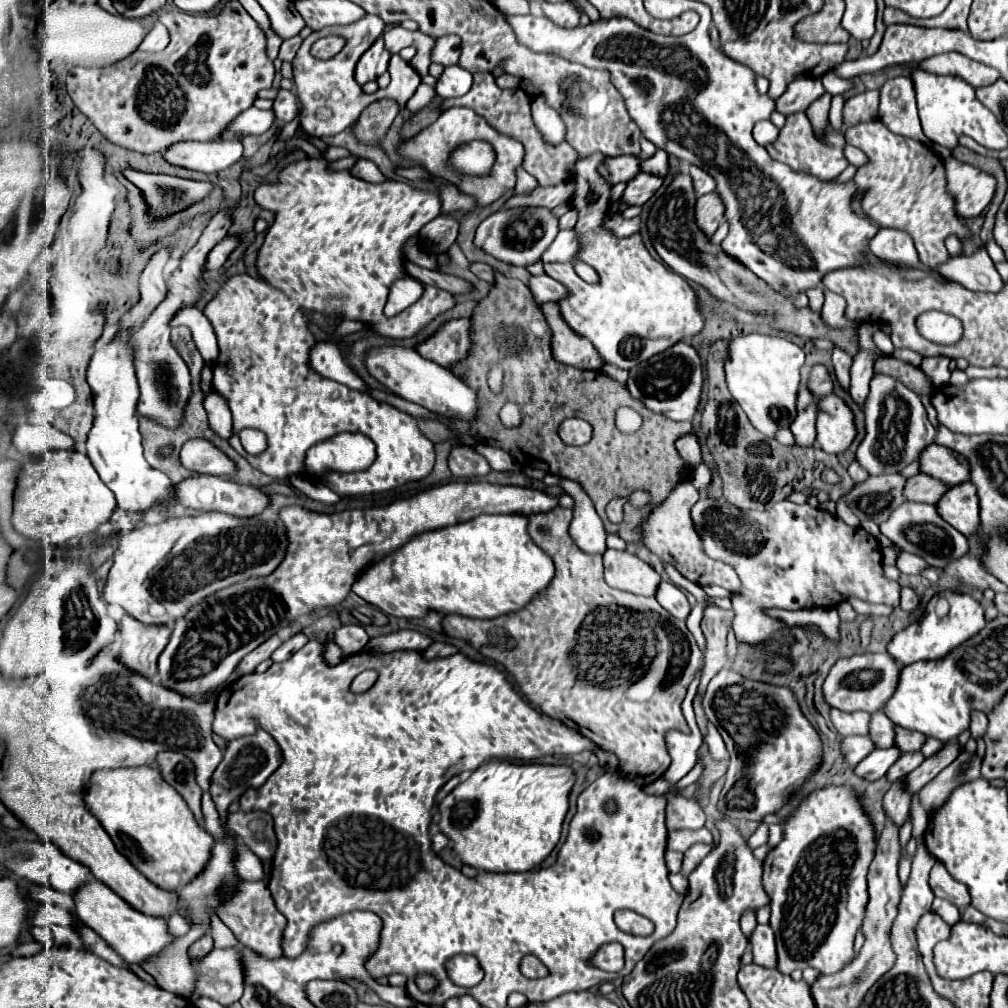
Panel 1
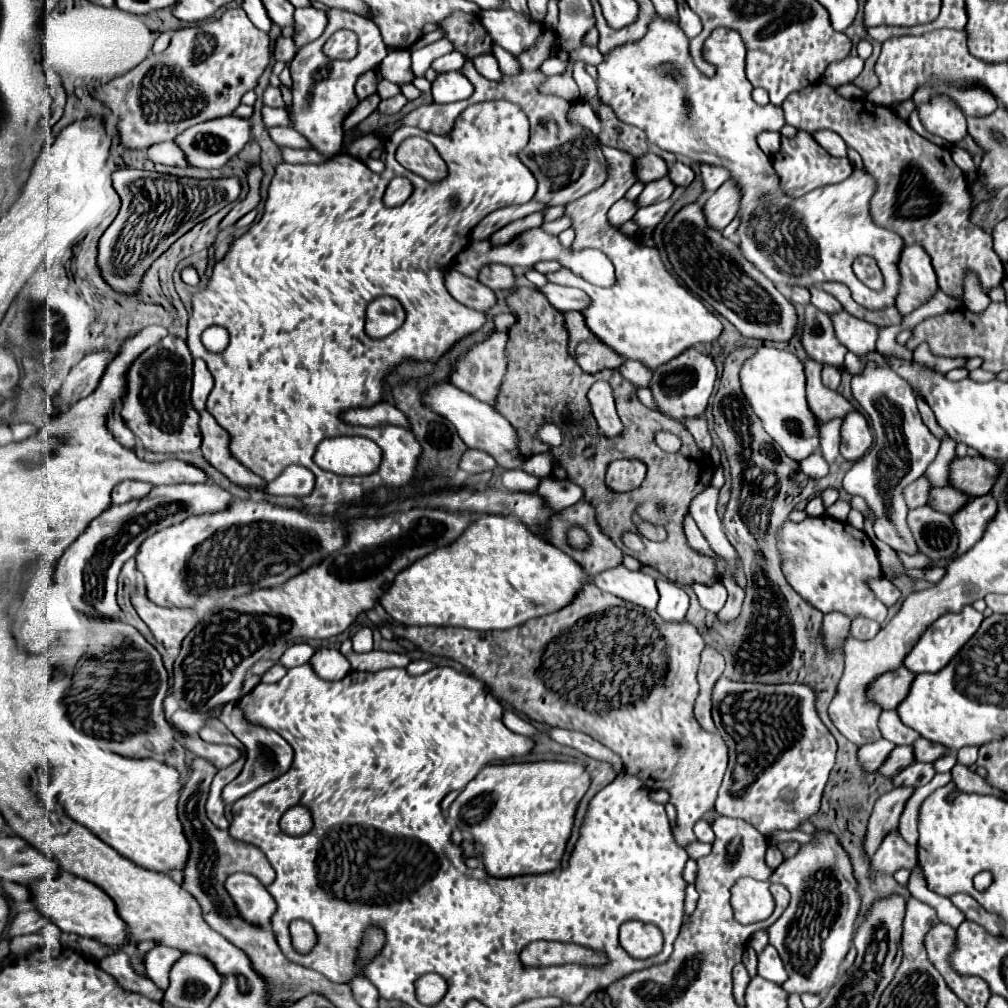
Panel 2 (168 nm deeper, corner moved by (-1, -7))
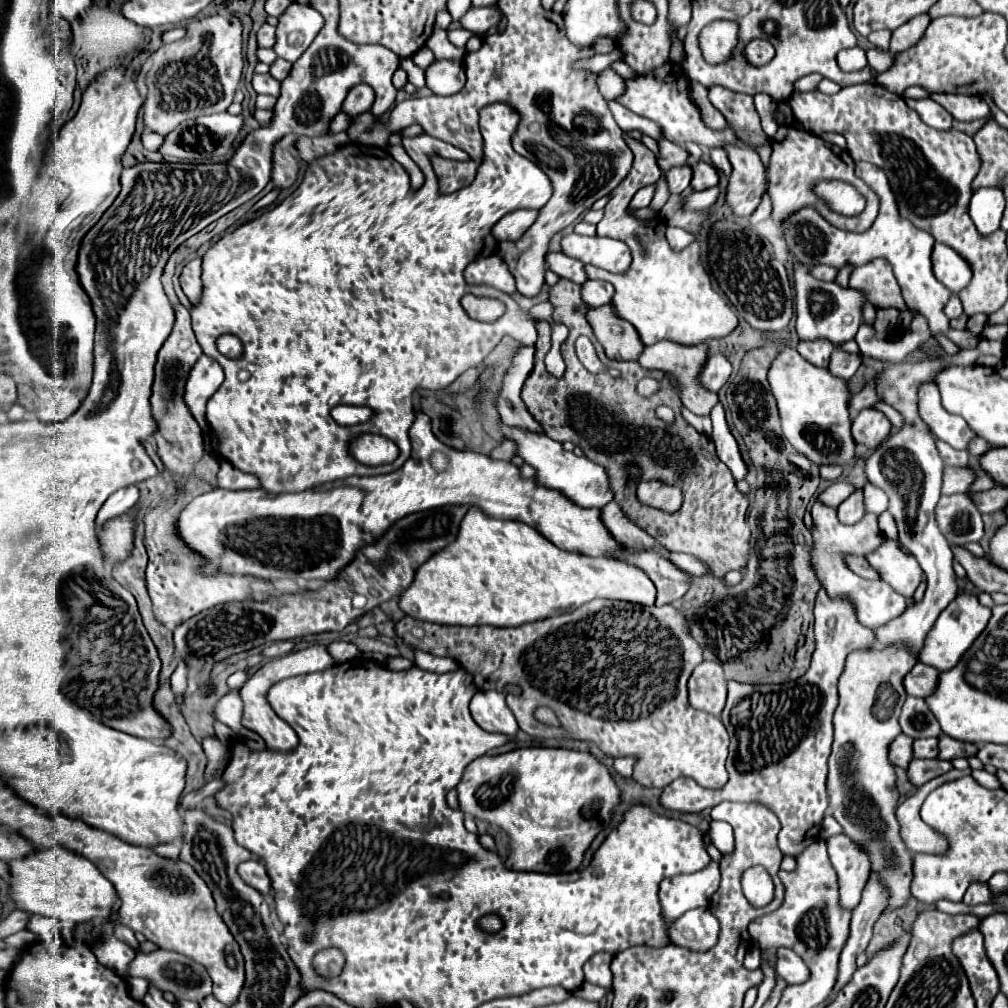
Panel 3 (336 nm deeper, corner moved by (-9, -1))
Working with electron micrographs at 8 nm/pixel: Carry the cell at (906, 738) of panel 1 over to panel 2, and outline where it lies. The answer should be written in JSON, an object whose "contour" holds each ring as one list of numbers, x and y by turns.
{"contour":[[919,738,917,744,913,744,913,748,915,748,915,760,917,762,929,762,931,764,931,762,935,762,947,754,945,746,933,744,931,740,925,740,925,738]]}

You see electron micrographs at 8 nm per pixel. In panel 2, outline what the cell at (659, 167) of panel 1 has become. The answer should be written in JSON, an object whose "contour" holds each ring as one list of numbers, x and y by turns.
{"contour":[[677,162,675,166,671,166,669,176,673,180,673,184,677,186,689,186,695,180,695,172,691,166,685,166,683,162]]}

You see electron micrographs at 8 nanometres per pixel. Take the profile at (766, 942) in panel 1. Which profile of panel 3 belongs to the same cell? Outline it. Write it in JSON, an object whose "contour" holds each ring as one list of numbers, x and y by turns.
{"contour":[[789,948,777,950,777,976,781,976,789,984,801,984,809,978,809,970,805,962]]}

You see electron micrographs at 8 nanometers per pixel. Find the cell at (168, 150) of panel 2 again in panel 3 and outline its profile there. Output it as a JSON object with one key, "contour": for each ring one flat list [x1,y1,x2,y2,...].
{"contour":[[143,132,143,146,147,148,147,150,153,150,153,152,157,152,159,148,161,148,161,142,165,142,165,136,161,136,161,134,155,134,155,132]]}

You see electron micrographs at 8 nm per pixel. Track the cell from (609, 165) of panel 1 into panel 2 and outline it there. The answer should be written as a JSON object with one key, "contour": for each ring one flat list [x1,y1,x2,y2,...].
{"contour":[[645,154,645,156,637,158,637,178,639,178,639,182,647,184,647,182,659,180,667,174,669,174,669,166,661,156]]}

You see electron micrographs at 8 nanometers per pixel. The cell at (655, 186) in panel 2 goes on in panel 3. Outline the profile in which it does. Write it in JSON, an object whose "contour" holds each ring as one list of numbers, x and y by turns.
{"contour":[[679,166,679,168,671,168,665,176,667,176,667,184,669,184,669,192,671,194,683,194,689,184,691,184,691,168,689,166]]}

